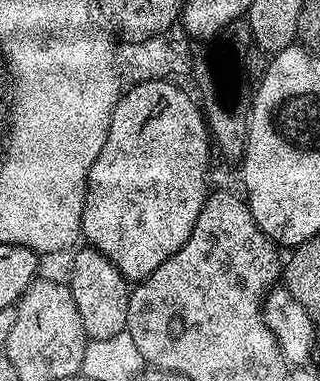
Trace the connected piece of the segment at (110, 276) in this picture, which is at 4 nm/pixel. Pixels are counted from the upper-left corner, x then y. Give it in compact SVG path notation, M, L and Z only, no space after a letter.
M88 245L83 248L73 252L75 255L66 284L72 293L76 309L80 312L81 324L87 338L91 341L110 339L126 330L130 285L114 263L108 261L99 251Z

